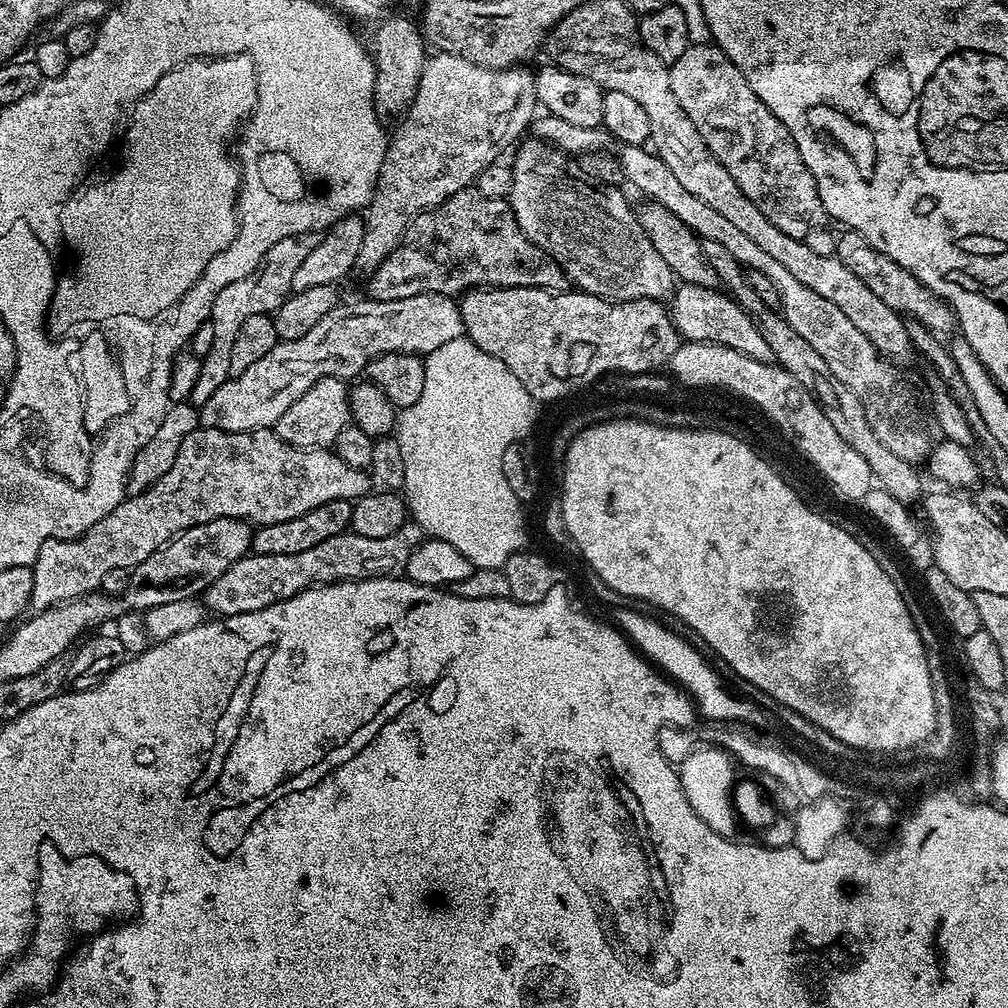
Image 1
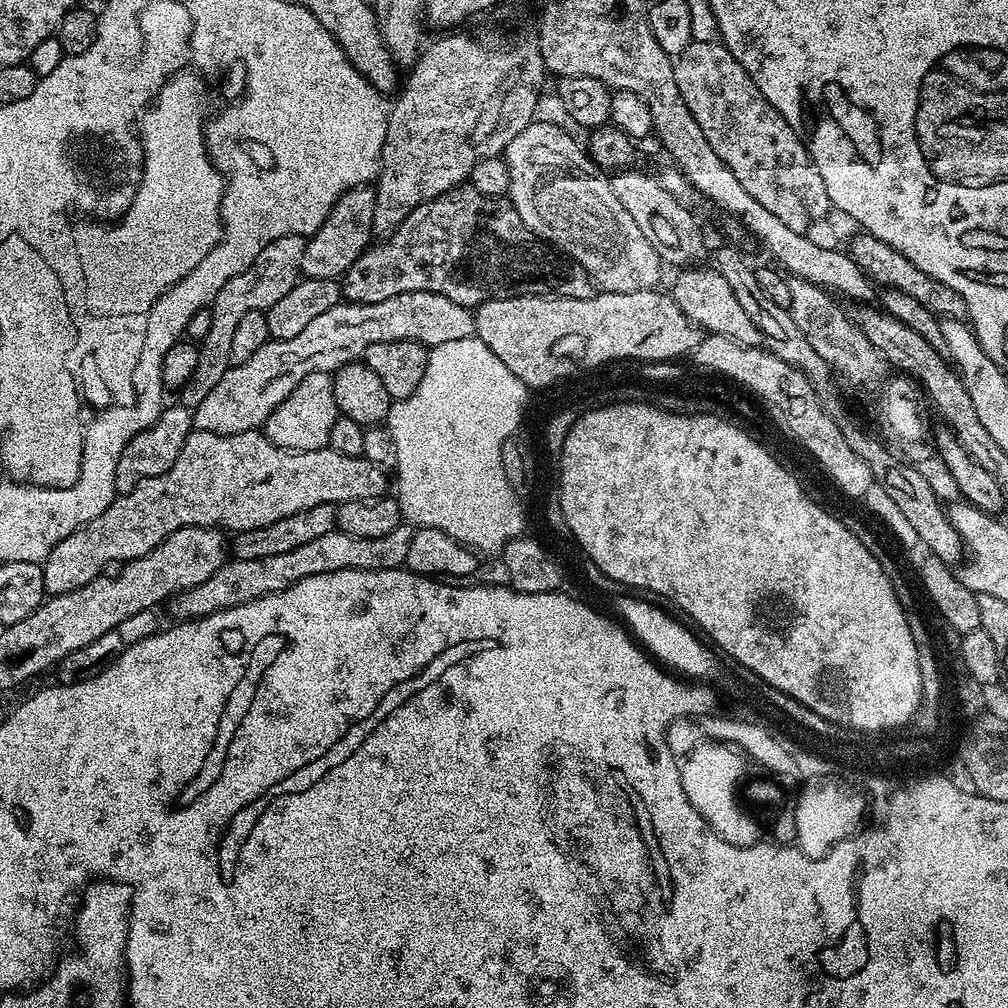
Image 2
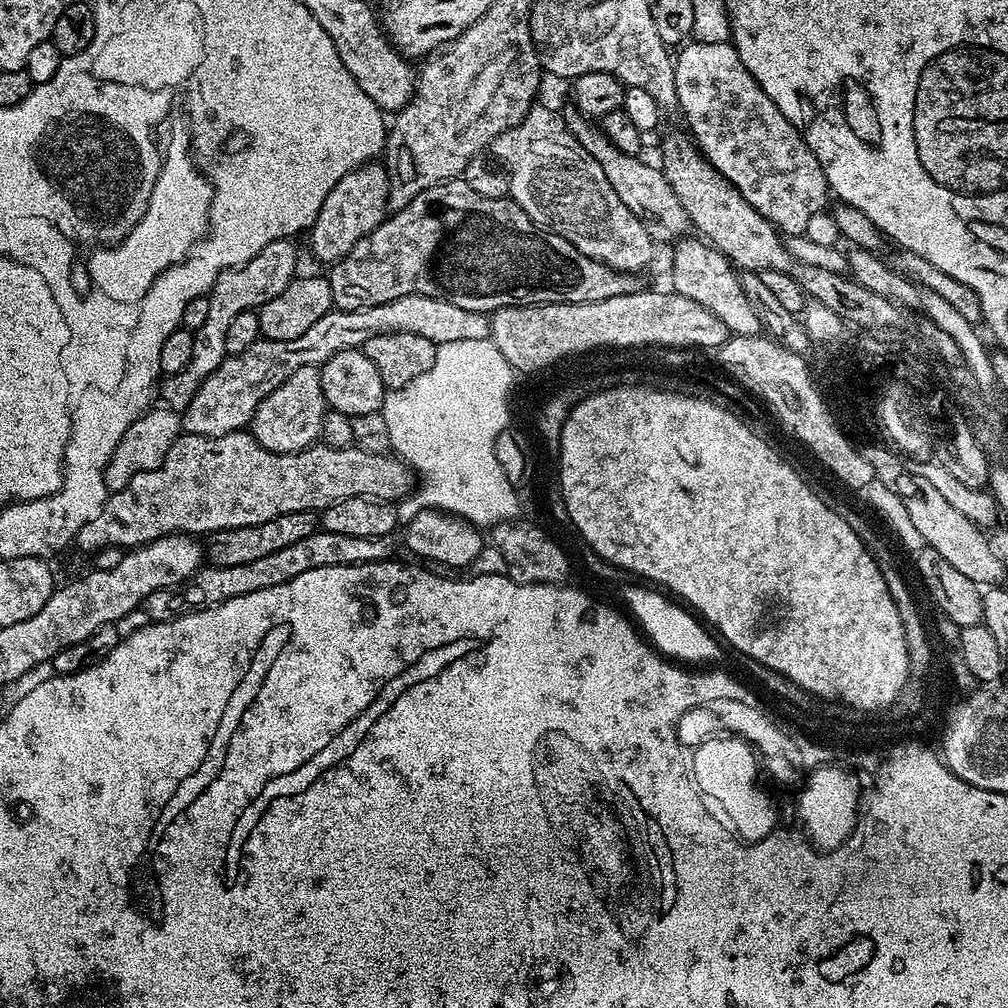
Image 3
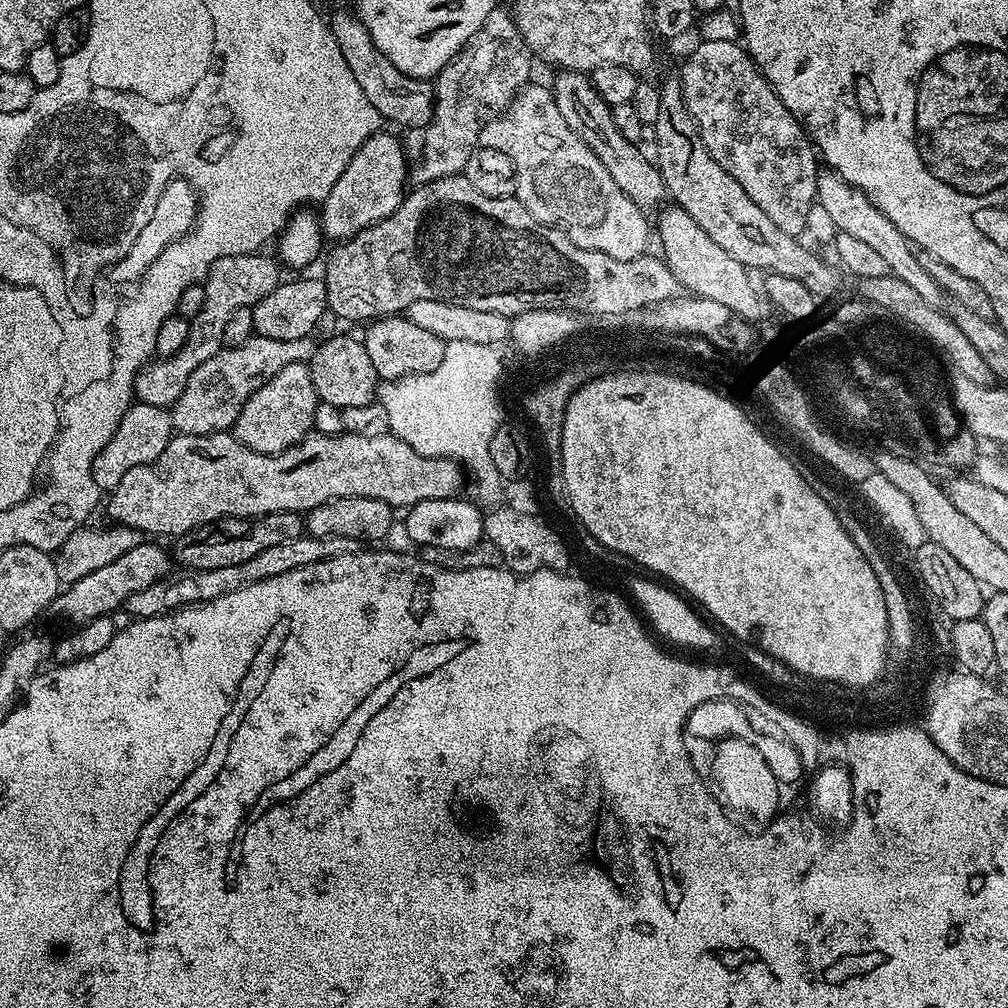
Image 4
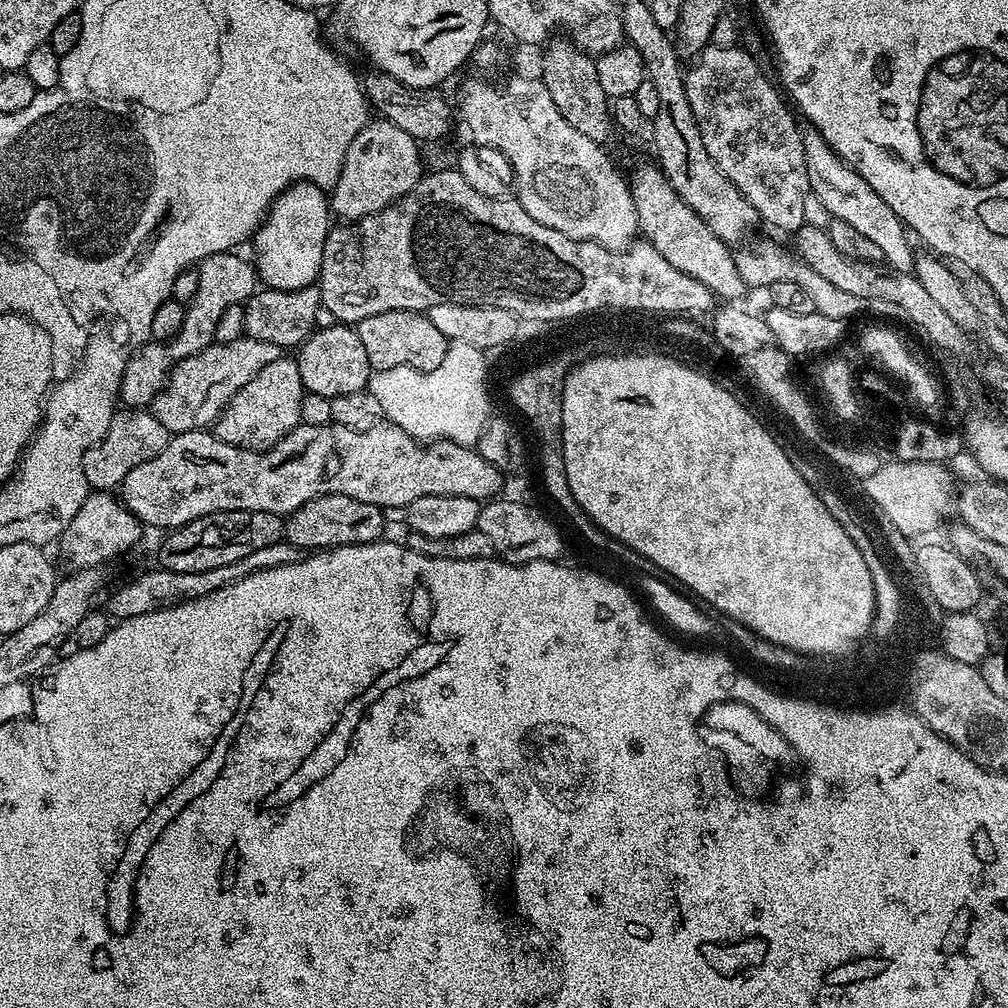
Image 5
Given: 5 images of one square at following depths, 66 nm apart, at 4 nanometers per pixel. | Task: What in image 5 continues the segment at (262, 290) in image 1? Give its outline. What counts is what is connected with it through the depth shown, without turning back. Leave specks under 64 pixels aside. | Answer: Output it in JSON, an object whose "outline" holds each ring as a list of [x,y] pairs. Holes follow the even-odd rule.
{"outline":[[[235,251],[210,254],[200,261],[198,291],[184,309],[184,325],[172,340],[149,342],[133,352],[126,362],[126,370],[120,383],[119,403],[128,410],[144,410],[152,399],[164,389],[173,368],[186,358],[198,354],[214,343],[218,330],[218,318],[222,310],[235,304],[243,304],[258,290],[258,273],[251,259],[243,260]]]}

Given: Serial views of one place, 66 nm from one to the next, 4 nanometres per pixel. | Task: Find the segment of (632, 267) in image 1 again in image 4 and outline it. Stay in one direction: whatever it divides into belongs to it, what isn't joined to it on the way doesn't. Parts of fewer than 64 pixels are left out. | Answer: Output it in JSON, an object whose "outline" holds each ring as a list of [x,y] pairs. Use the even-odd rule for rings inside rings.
{"outline":[[[535,82],[529,83],[527,87],[513,98],[503,115],[499,118],[489,119],[485,123],[484,129],[480,131],[479,147],[481,149],[489,148],[492,152],[501,152],[512,163],[513,169],[511,168],[511,171],[514,173],[514,195],[517,200],[520,200],[526,206],[528,213],[539,224],[549,224],[552,228],[559,228],[578,246],[582,246],[586,250],[610,254],[610,258],[633,260],[634,258],[645,255],[647,248],[644,247],[648,244],[648,220],[644,217],[647,216],[645,209],[639,208],[633,200],[626,198],[626,194],[622,194],[622,190],[618,190],[618,185],[614,183],[614,178],[610,178],[610,173],[606,170],[606,166],[602,166],[602,162],[598,162],[598,158],[594,158],[594,150],[590,150],[590,146],[586,146],[586,142],[582,142],[582,138],[578,138],[578,134],[574,134],[574,130],[570,130],[570,126],[566,126],[566,118],[562,118],[558,106],[554,102],[551,87],[544,85],[543,88],[542,85],[535,84]]]}

